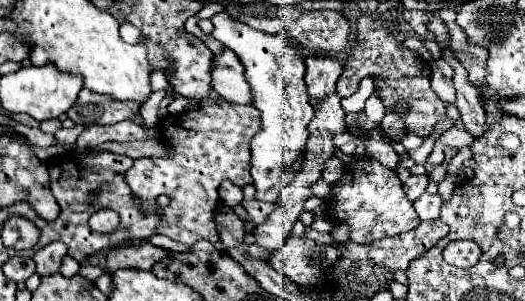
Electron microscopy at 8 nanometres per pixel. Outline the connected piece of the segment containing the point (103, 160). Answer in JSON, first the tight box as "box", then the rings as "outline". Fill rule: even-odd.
{"box":[24,151,160,263],"outline":[[[74,151],[64,153],[58,159],[52,159],[48,163],[50,169],[50,177],[52,177],[52,195],[56,197],[62,213],[56,221],[52,223],[42,223],[42,219],[38,217],[34,221],[34,225],[40,229],[40,241],[36,243],[36,247],[24,251],[24,255],[34,257],[34,253],[38,249],[42,249],[44,245],[48,245],[50,241],[64,241],[68,245],[68,255],[72,255],[76,261],[84,263],[88,255],[96,253],[96,251],[108,251],[110,247],[118,247],[118,245],[126,245],[130,241],[144,241],[146,237],[156,233],[156,225],[160,221],[158,215],[144,215],[134,203],[134,195],[130,191],[130,187],[124,181],[124,173],[130,167],[128,161],[132,161],[126,155],[116,155],[116,153],[94,153],[94,155],[78,155]],[[90,187],[98,187],[98,201],[90,203],[90,195],[88,189]],[[98,209],[112,209],[120,215],[120,225],[110,231],[110,233],[96,233],[90,229],[88,219],[90,213],[98,211]]]}

